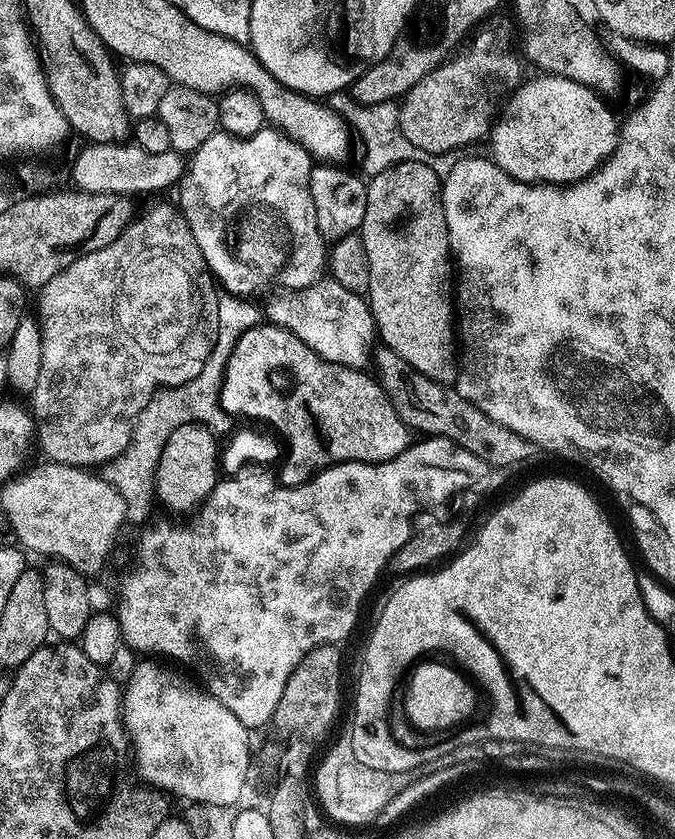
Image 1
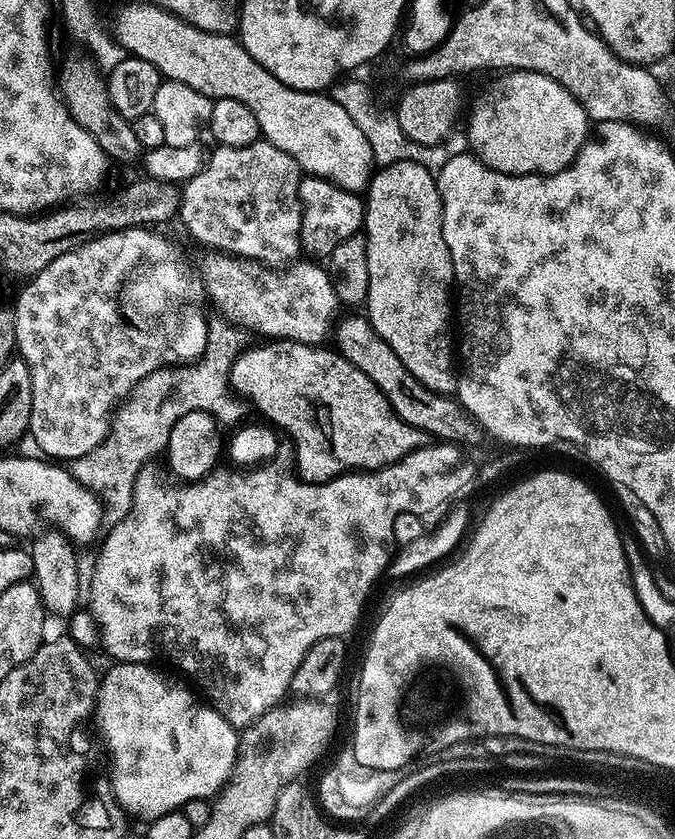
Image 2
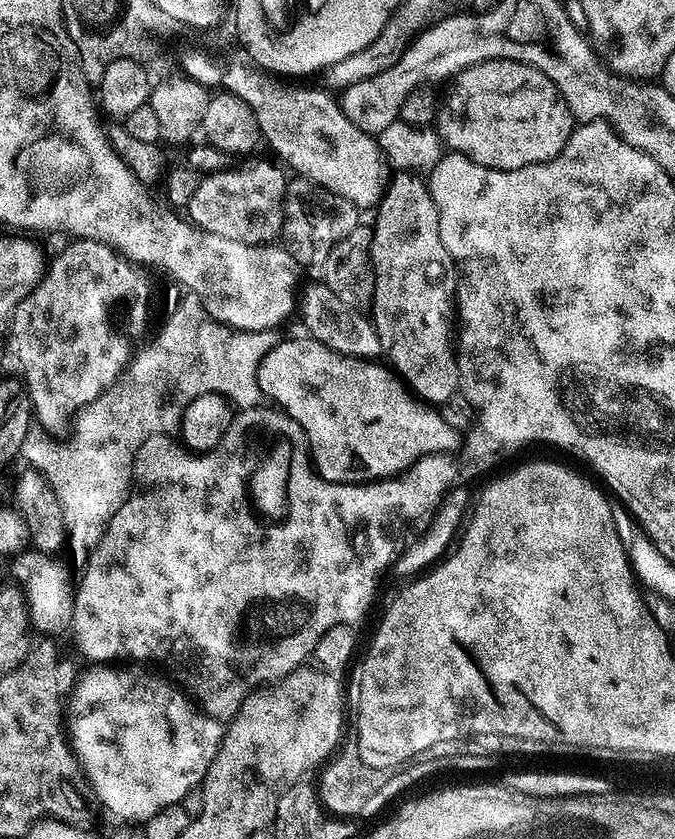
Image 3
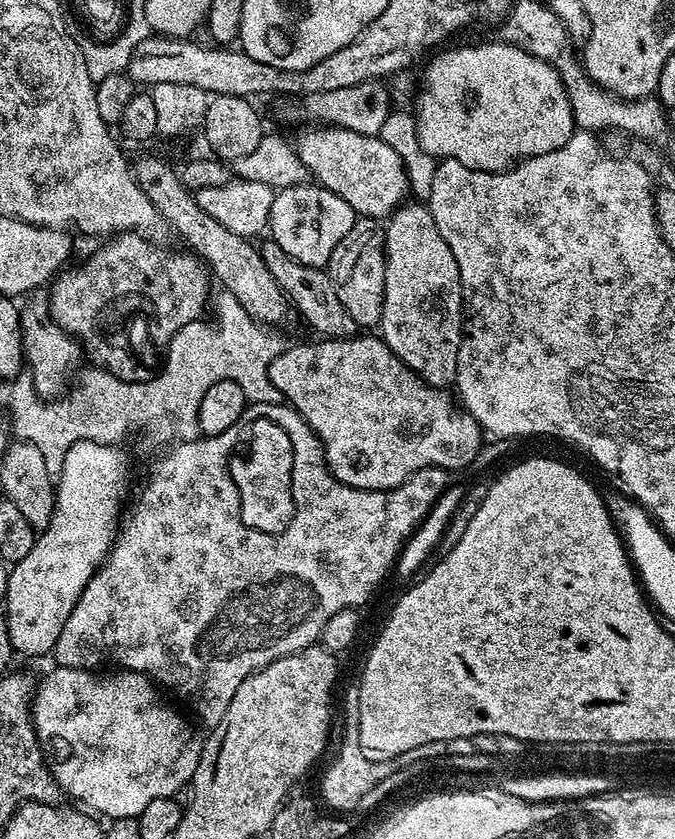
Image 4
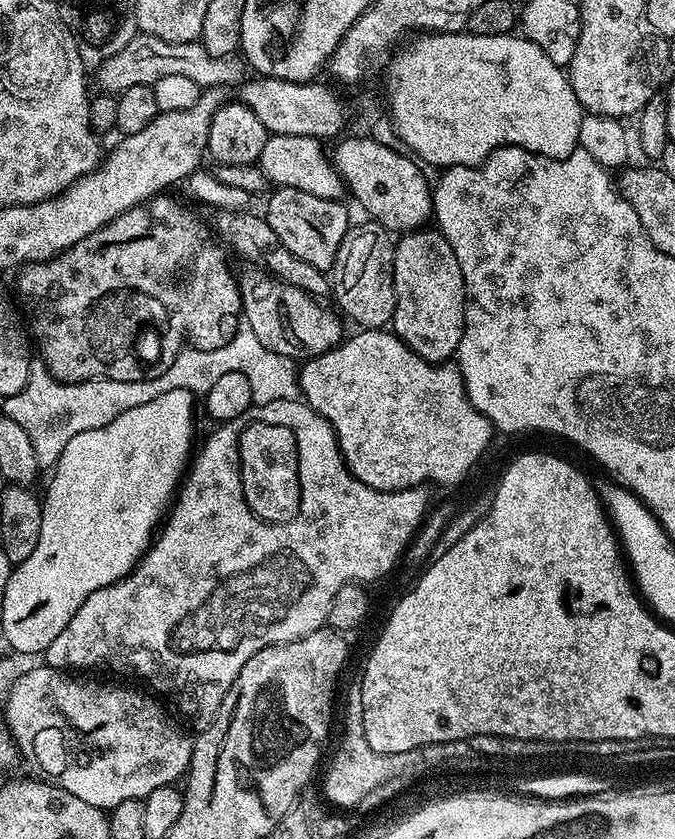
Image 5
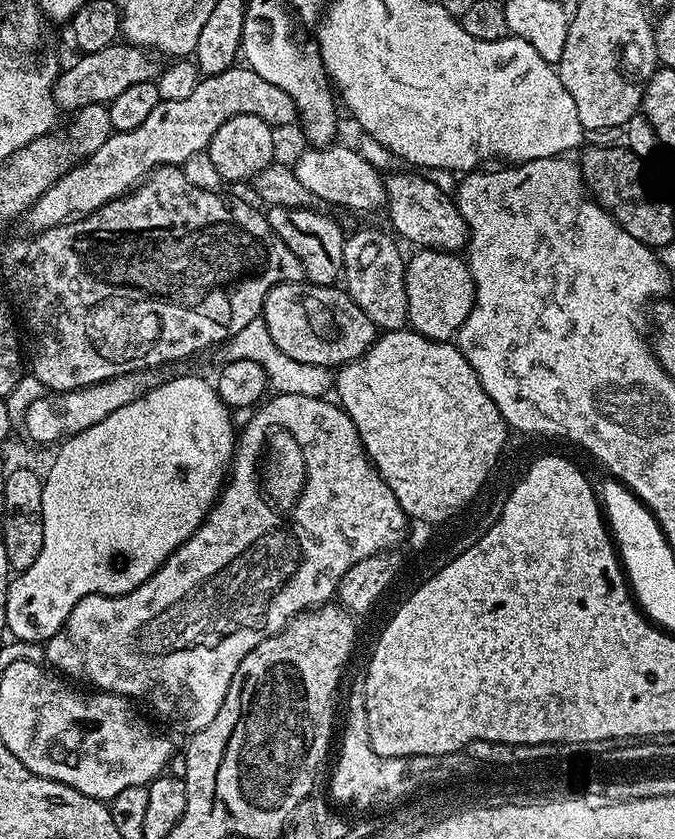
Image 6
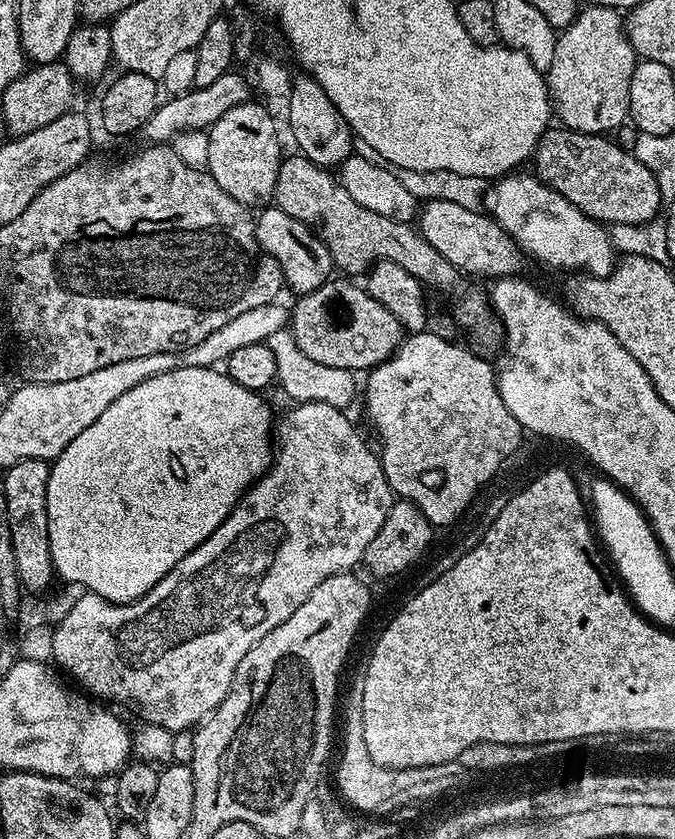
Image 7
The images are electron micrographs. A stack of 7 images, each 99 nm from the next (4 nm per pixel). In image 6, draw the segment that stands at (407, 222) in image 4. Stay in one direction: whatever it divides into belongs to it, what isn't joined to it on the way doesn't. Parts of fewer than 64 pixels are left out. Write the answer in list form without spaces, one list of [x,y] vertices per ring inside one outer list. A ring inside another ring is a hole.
[[[421,248],[413,251],[413,253],[409,260],[407,257],[404,268],[404,289],[406,290],[408,324],[411,331],[422,334],[427,340],[451,341],[466,322],[476,297],[476,287],[472,281],[468,265],[457,253],[440,252],[437,248]]]

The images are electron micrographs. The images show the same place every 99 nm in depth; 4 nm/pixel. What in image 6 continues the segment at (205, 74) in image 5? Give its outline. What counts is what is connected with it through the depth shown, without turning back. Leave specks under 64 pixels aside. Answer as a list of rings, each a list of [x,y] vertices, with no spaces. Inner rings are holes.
[[[115,42],[97,52],[83,53],[79,58],[81,60],[77,64],[72,64],[69,68],[67,65],[61,71],[60,77],[56,80],[56,85],[52,88],[52,97],[56,100],[57,109],[64,111],[65,108],[68,114],[75,113],[76,109],[82,106],[90,106],[91,104],[107,105],[114,98],[118,98],[118,94],[122,94],[122,90],[127,90],[130,86],[138,86],[138,82],[155,81],[162,71],[161,57],[157,53],[127,42]]]

